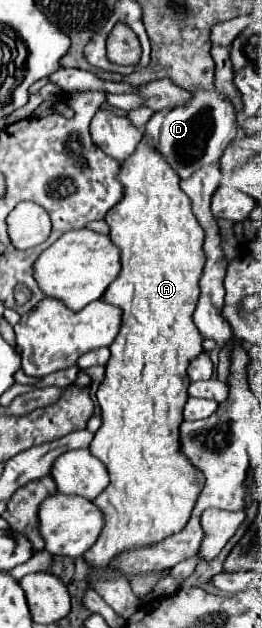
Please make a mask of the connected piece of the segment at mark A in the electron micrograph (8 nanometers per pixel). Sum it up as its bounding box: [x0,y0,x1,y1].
[82,135,206,567]

